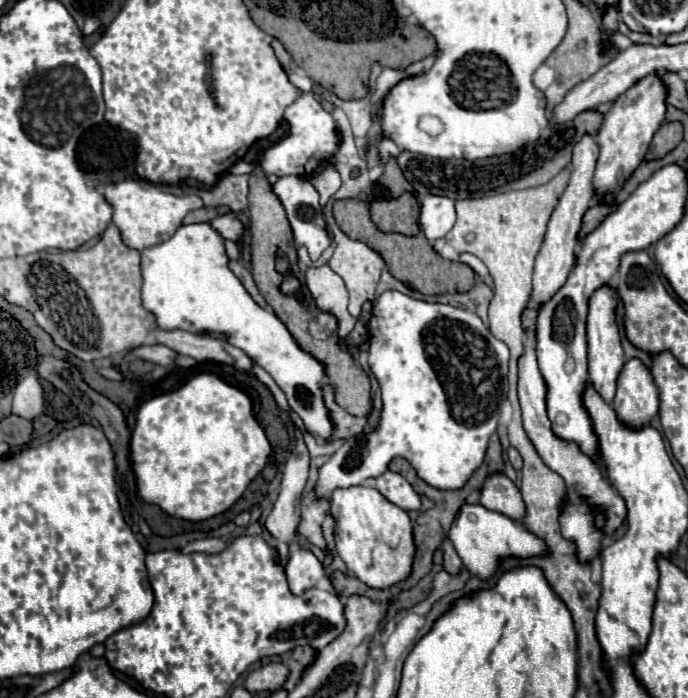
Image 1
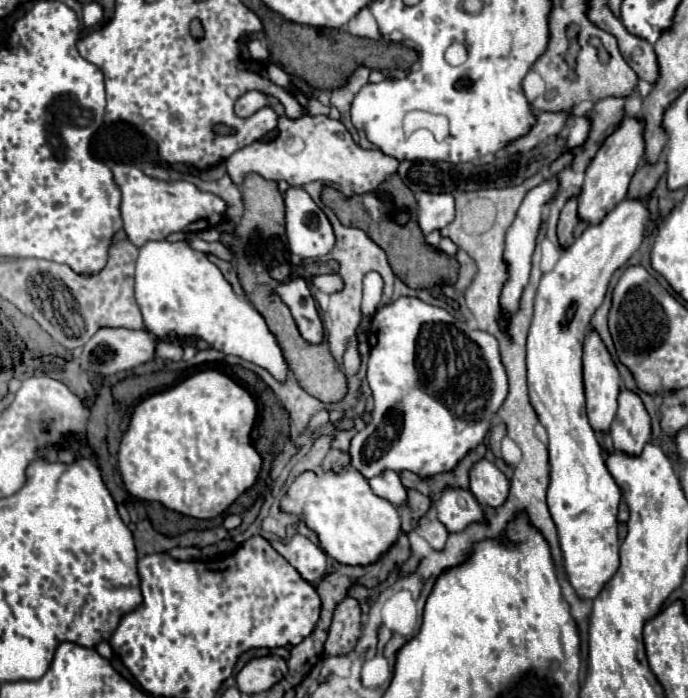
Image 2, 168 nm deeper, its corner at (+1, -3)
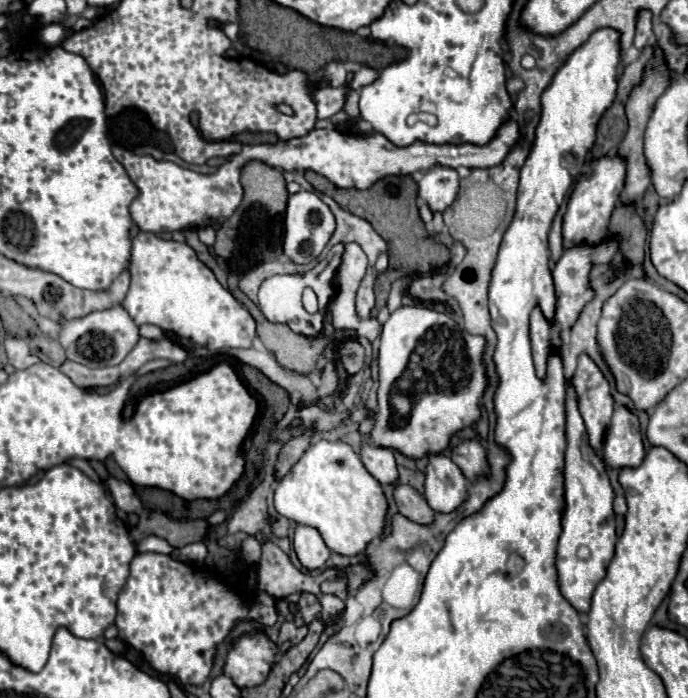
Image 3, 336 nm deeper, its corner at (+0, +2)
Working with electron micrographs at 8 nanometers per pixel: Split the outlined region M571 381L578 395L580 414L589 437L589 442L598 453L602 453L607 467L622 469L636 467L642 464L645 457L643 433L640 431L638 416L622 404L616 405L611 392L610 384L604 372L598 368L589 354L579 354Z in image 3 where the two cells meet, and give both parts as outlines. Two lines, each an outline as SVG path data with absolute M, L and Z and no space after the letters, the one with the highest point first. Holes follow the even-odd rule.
M579 354L571 381L578 395L580 414L589 442L598 453L603 451L605 433L611 423L615 405L610 384L589 354Z
M615 405L605 441L603 460L607 467L622 469L642 464L645 457L643 433L638 416L626 406Z

